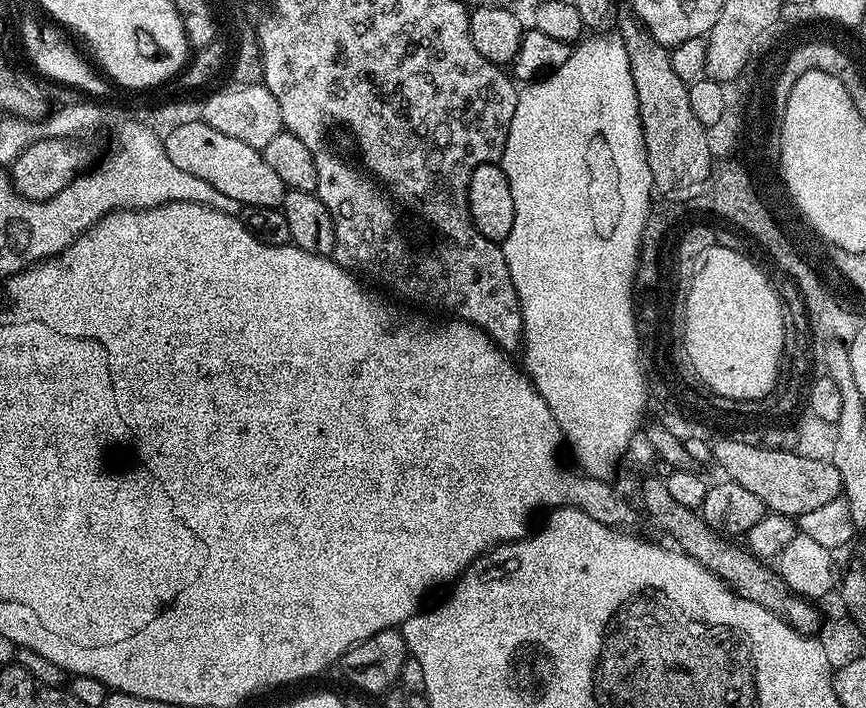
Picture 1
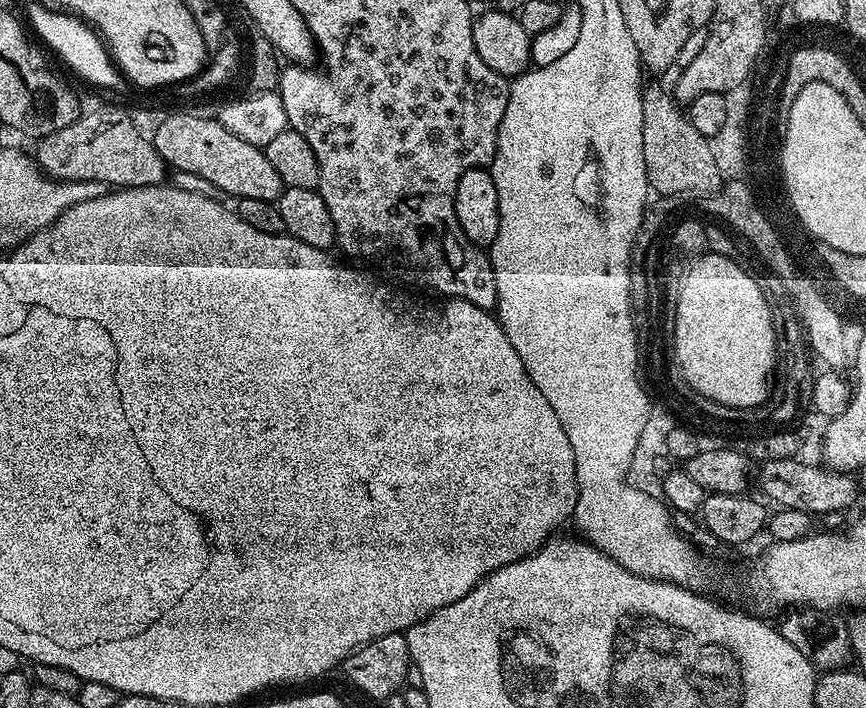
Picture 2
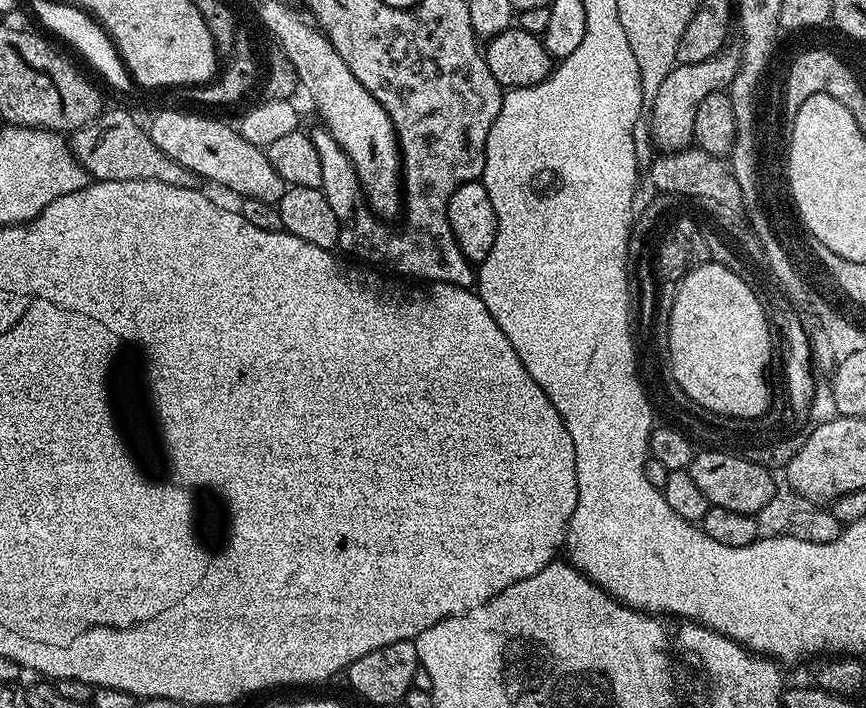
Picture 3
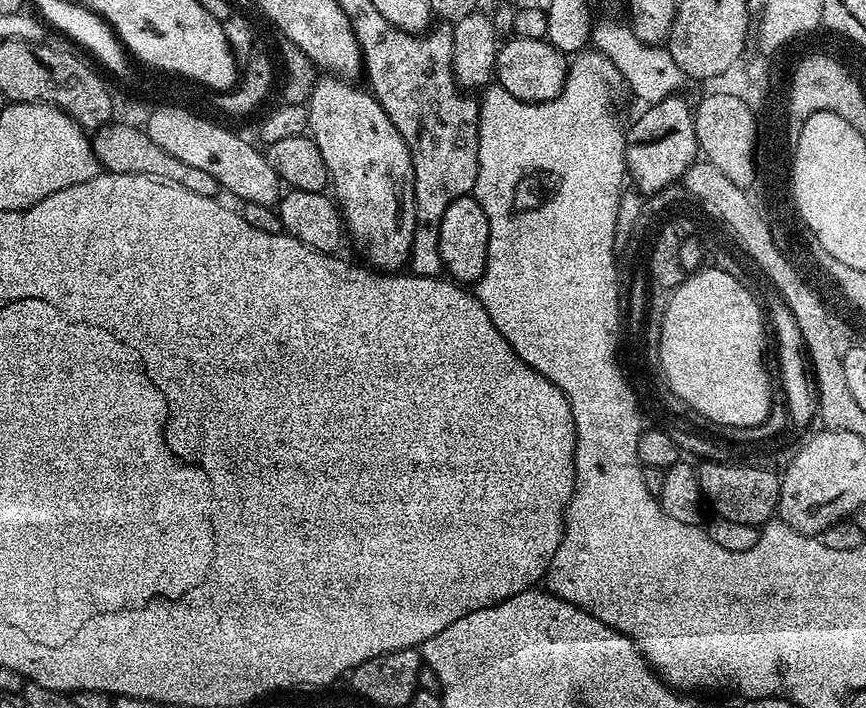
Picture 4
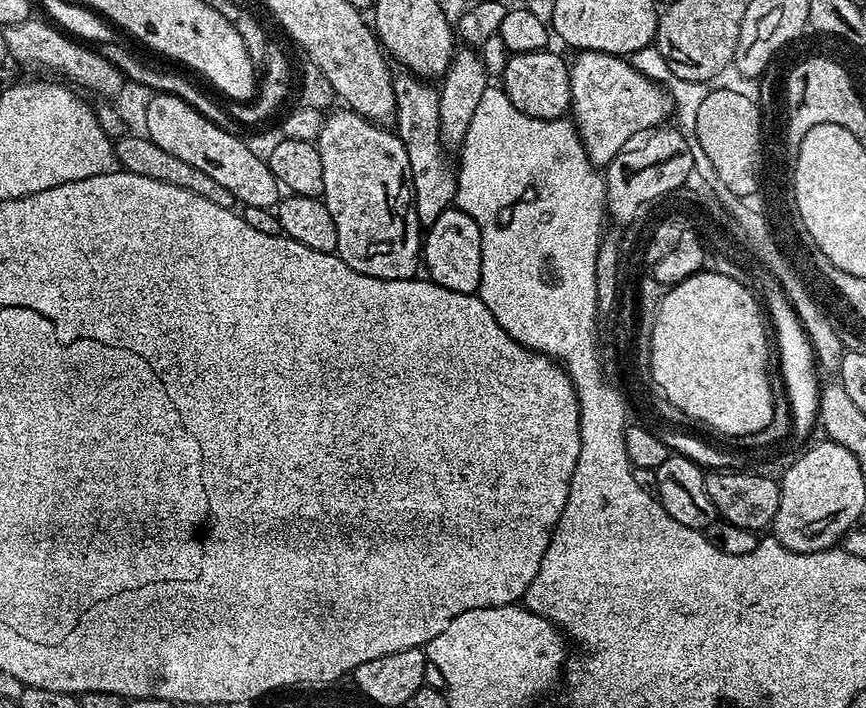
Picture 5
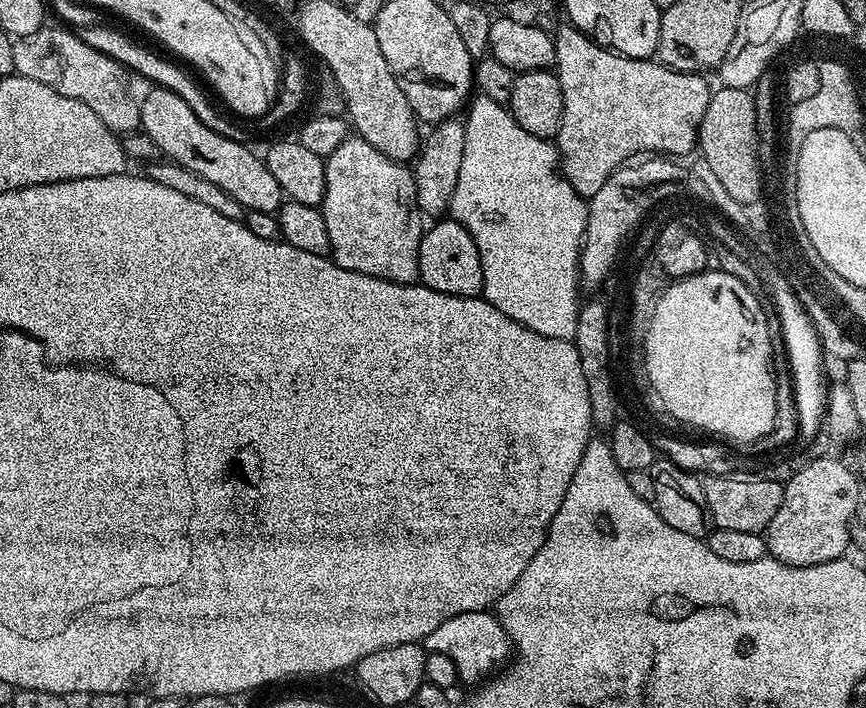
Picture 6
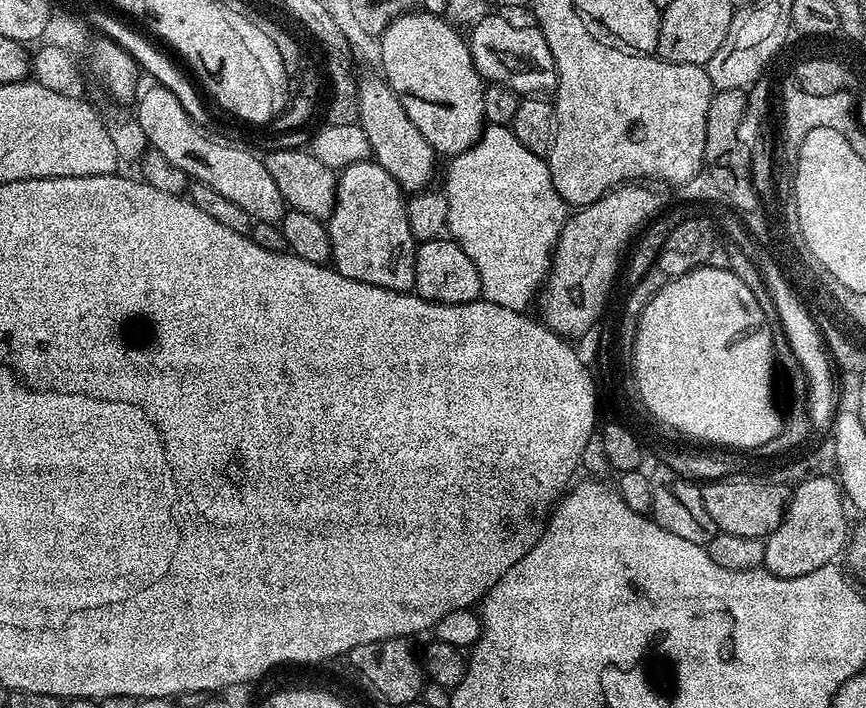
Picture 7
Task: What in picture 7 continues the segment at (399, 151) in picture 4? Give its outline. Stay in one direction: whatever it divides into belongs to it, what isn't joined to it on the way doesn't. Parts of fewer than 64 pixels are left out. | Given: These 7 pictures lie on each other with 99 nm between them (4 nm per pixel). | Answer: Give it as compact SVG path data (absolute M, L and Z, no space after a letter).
M375 159L359 160L346 166L336 181L336 205L326 223L332 247L331 267L354 282L366 282L370 286L382 286L395 292L412 292L416 286L416 250L418 241L413 238L406 216L406 193Z

